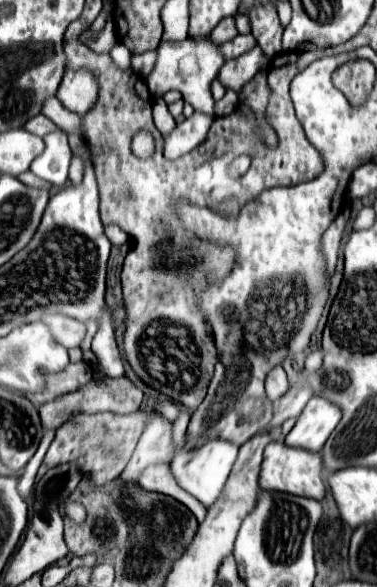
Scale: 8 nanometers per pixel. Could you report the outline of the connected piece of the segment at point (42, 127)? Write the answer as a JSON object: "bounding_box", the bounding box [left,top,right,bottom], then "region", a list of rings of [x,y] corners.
{"bounding_box":[25,114,57,136],"region":[[[37,114],[35,118],[31,118],[31,120],[25,124],[25,128],[27,128],[29,132],[37,134],[37,136],[45,136],[45,134],[57,130],[57,126],[55,126],[47,116],[43,116],[43,114]]]}

